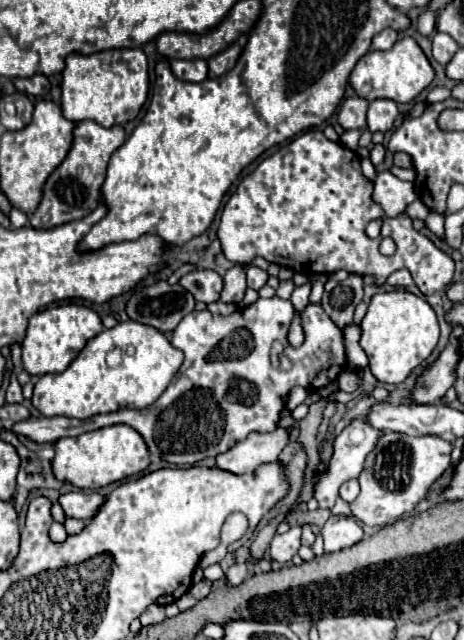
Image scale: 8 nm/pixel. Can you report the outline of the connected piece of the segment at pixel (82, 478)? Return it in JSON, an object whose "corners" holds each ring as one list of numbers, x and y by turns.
{"corners":[[115,424,107,428,99,428,87,434,81,434,77,438,61,438,53,444,55,458,53,458,53,474,61,482,71,482,77,488,85,490,99,490,107,484,121,482,129,476,135,476,151,464,147,444,143,442,143,436,127,426,127,424]]}

